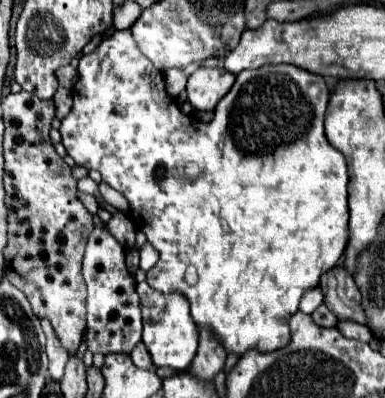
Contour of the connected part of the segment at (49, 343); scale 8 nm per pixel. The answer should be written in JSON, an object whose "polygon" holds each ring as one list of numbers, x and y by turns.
{"polygon":[[40,318,42,322,42,330,46,334,46,354,48,354,48,360,50,360,50,376,54,380,60,380,62,374,64,374,64,366,68,362,68,352,64,350,64,346,60,344,56,332,52,330,52,324,48,322,48,318]]}

